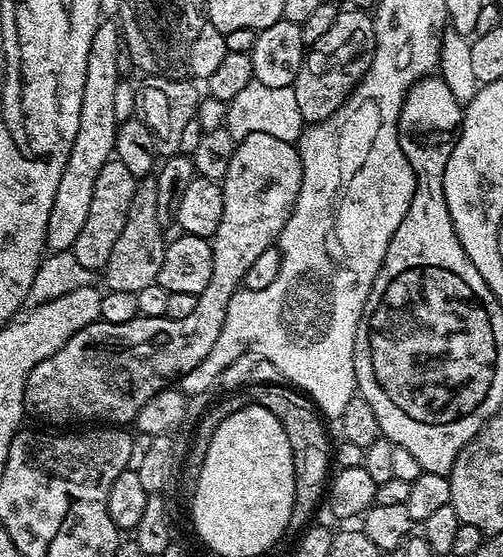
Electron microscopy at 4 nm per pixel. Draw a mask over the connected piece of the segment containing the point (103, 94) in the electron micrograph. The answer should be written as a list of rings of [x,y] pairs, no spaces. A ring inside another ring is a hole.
[[[111,18],[100,19],[93,34],[93,42],[89,42],[89,58],[85,62],[85,86],[81,90],[81,122],[77,122],[77,138],[73,138],[73,150],[69,150],[69,162],[65,162],[65,171],[61,173],[61,182],[53,198],[53,210],[49,210],[49,226],[45,226],[47,248],[51,252],[70,252],[73,242],[77,242],[77,234],[81,234],[85,217],[89,214],[89,201],[93,198],[93,185],[97,174],[101,172],[101,166],[105,166],[105,162],[112,159],[117,127],[113,114],[113,97],[121,79],[119,56],[121,60],[120,25]]]

